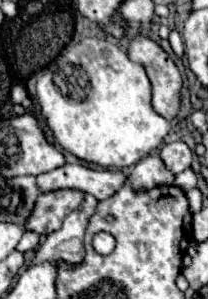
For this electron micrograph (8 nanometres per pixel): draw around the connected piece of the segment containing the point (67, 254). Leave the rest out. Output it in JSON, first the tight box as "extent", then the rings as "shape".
{"extent":[33,195,97,265],"shape":[[[85,195],[79,209],[71,211],[63,223],[63,227],[55,233],[51,233],[37,249],[37,255],[33,263],[43,261],[67,261],[73,265],[79,265],[85,257],[83,249],[83,235],[89,225],[89,219],[95,213],[97,199],[91,195]]]}

